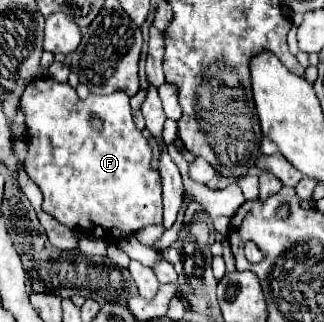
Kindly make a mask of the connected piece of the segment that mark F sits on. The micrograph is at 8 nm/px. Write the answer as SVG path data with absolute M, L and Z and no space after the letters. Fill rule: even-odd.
M37 78L25 88L21 96L21 106L27 116L29 136L29 154L25 162L31 178L43 192L43 210L47 214L51 214L55 220L59 220L71 230L91 230L91 236L105 238L111 242L133 236L139 228L161 224L161 178L159 172L149 168L151 146L133 122L129 96L125 92L113 92L111 96L89 94L85 100L75 100L75 88L71 88L69 82ZM93 116L103 122L101 130L95 130L91 126Z

